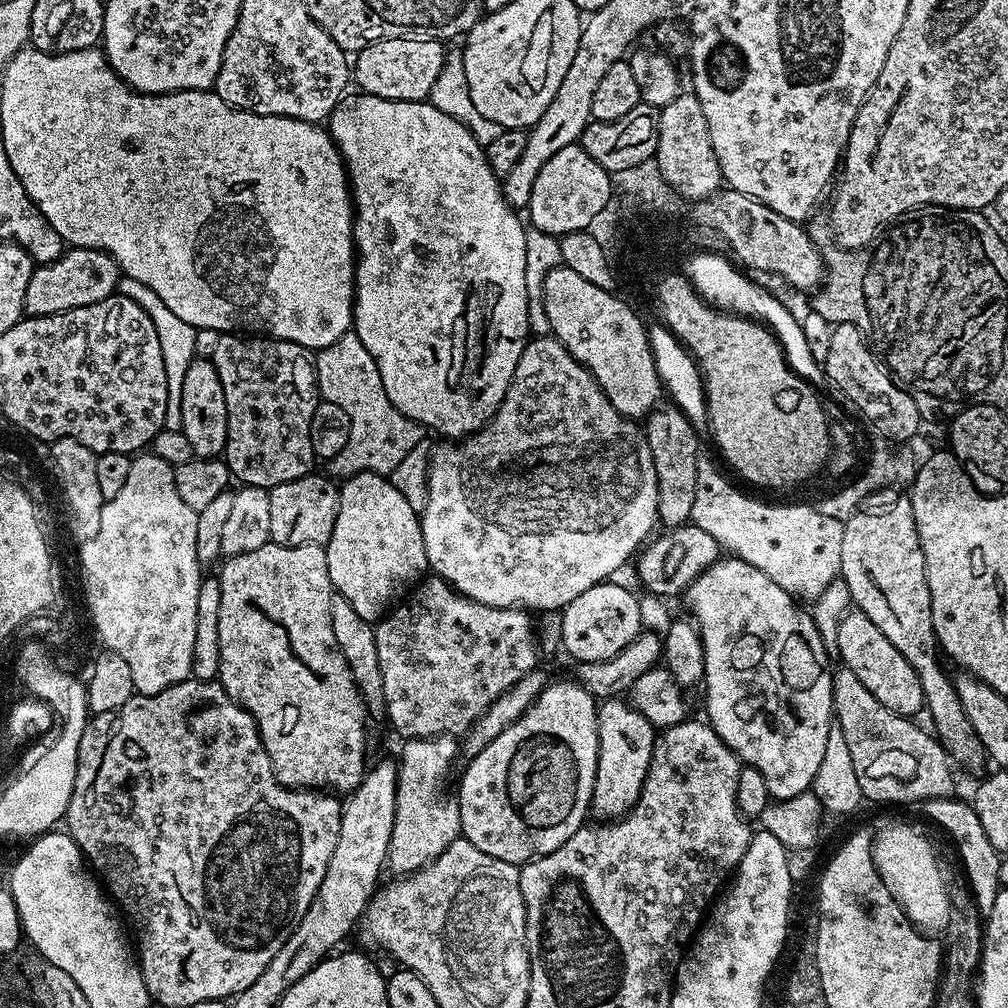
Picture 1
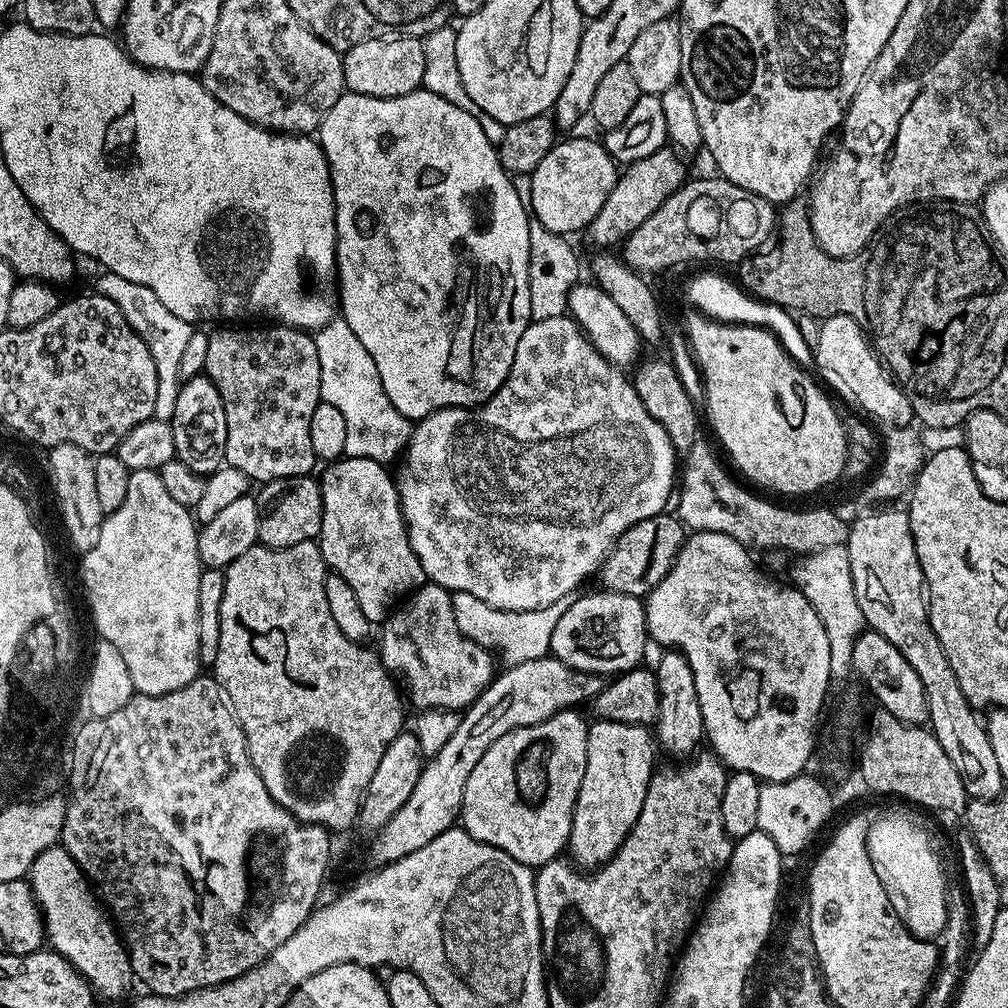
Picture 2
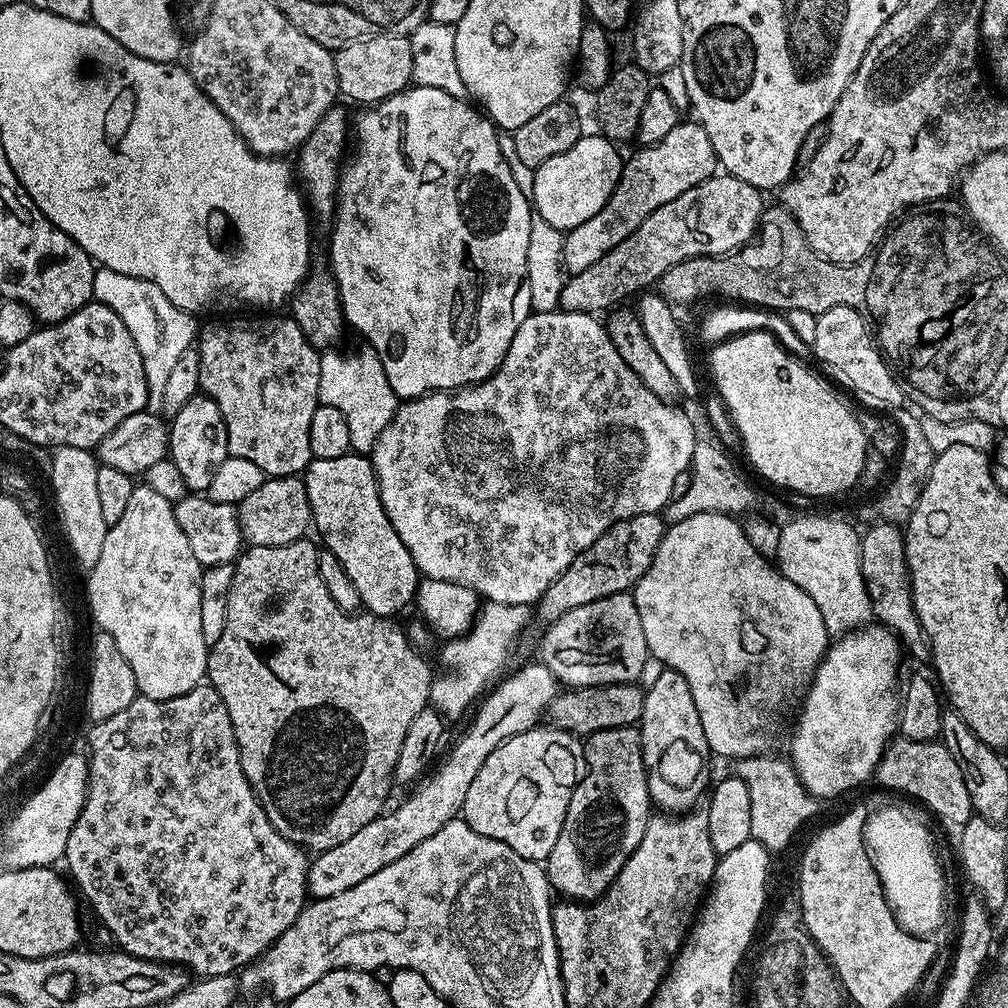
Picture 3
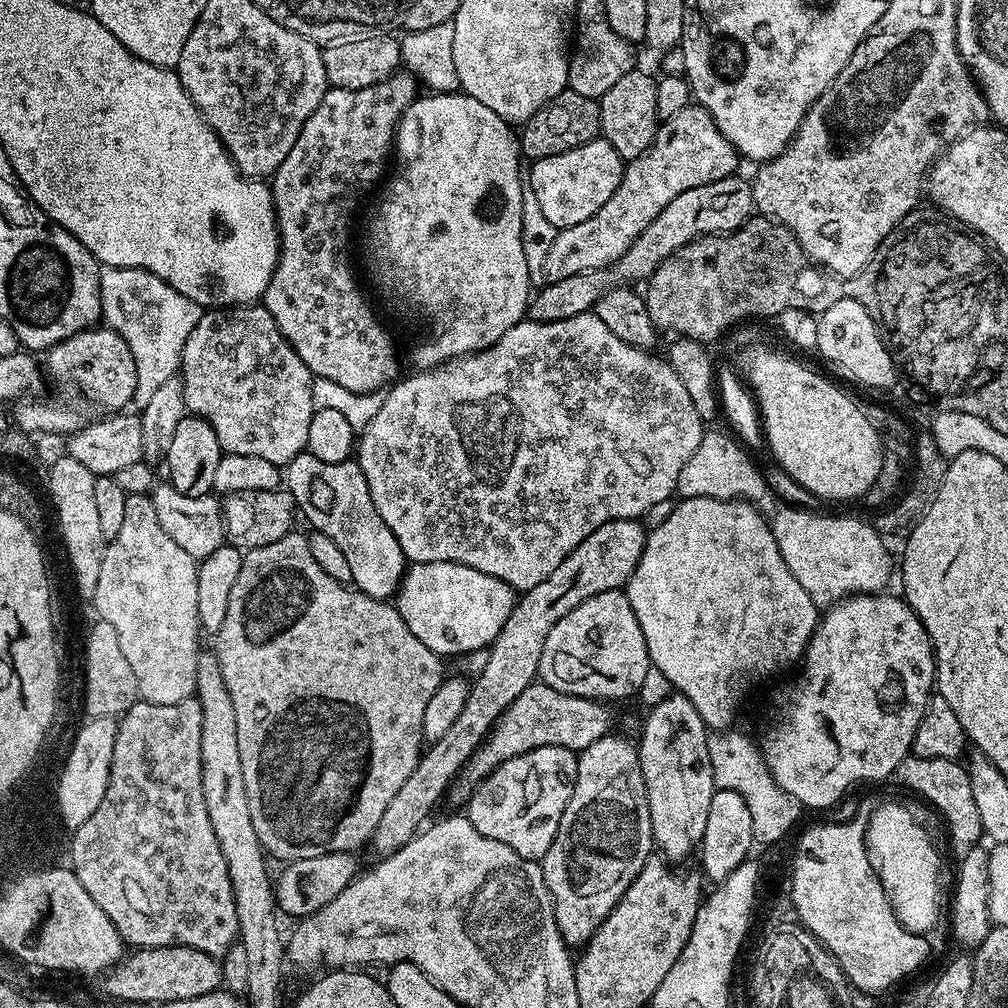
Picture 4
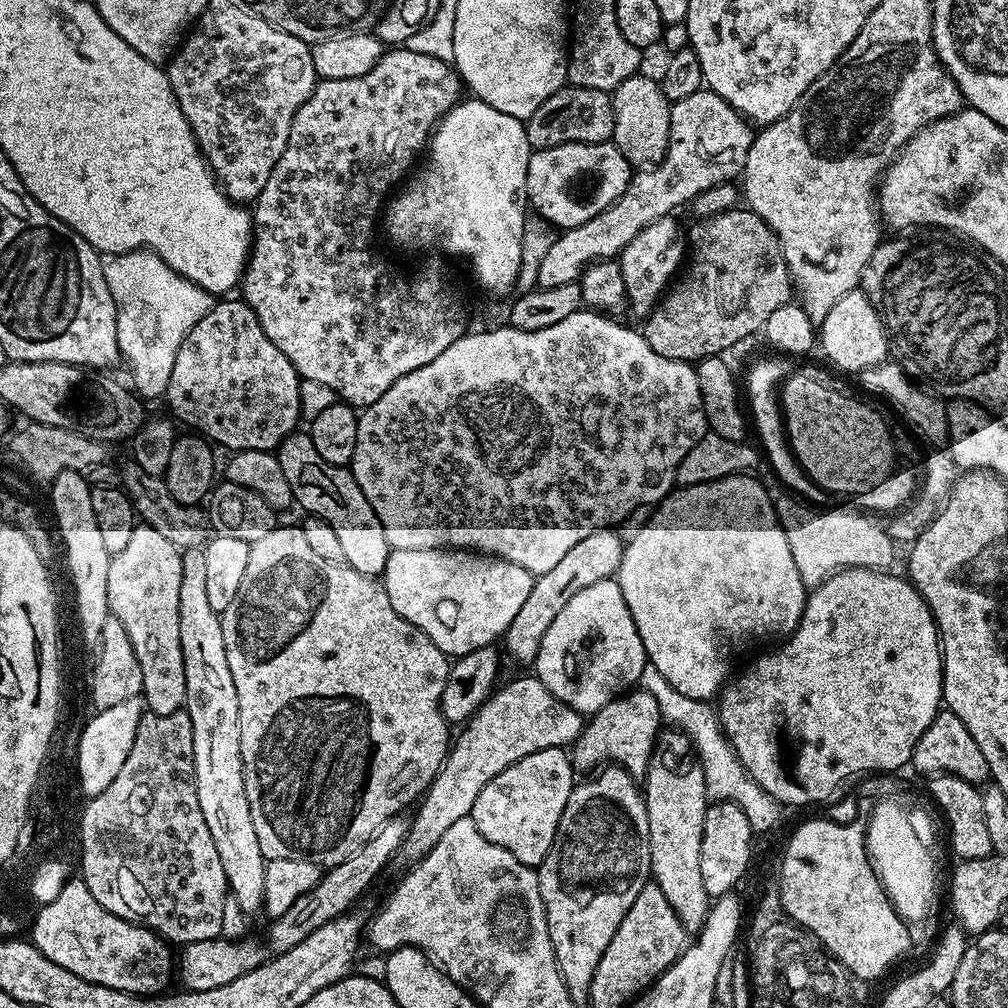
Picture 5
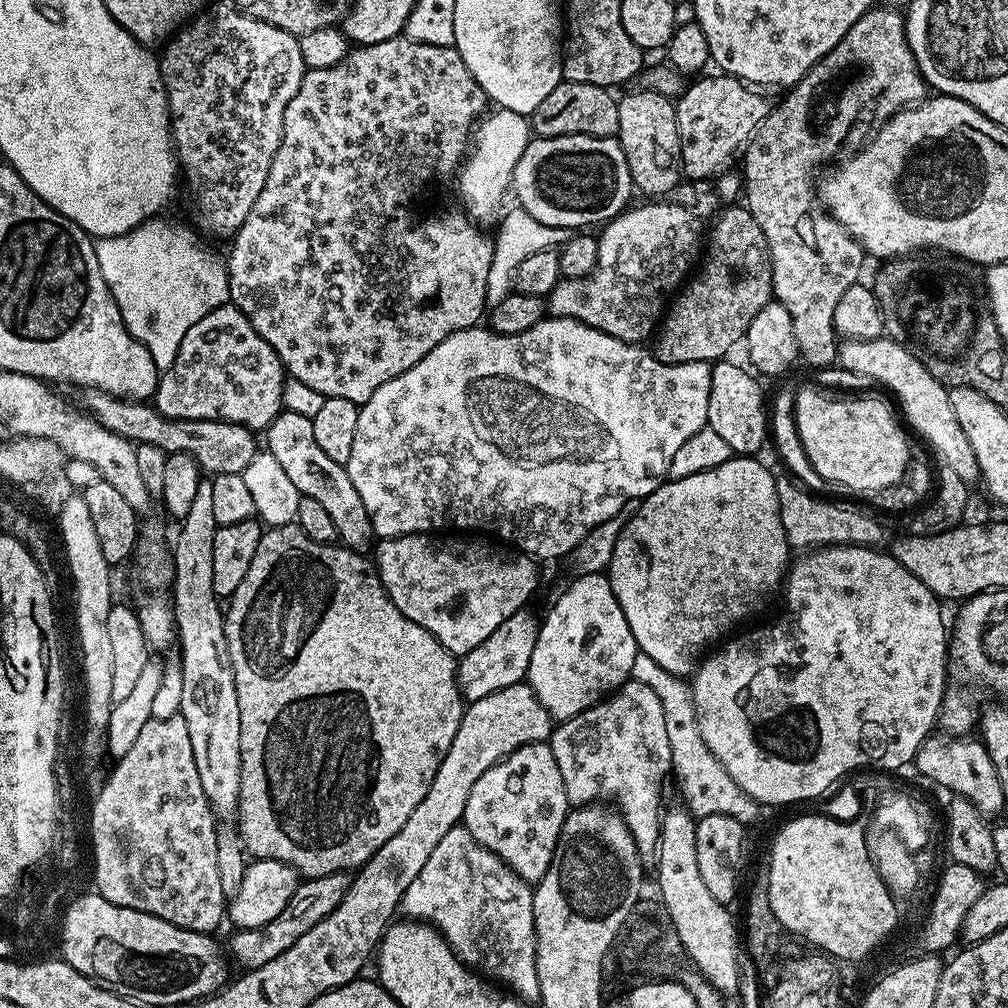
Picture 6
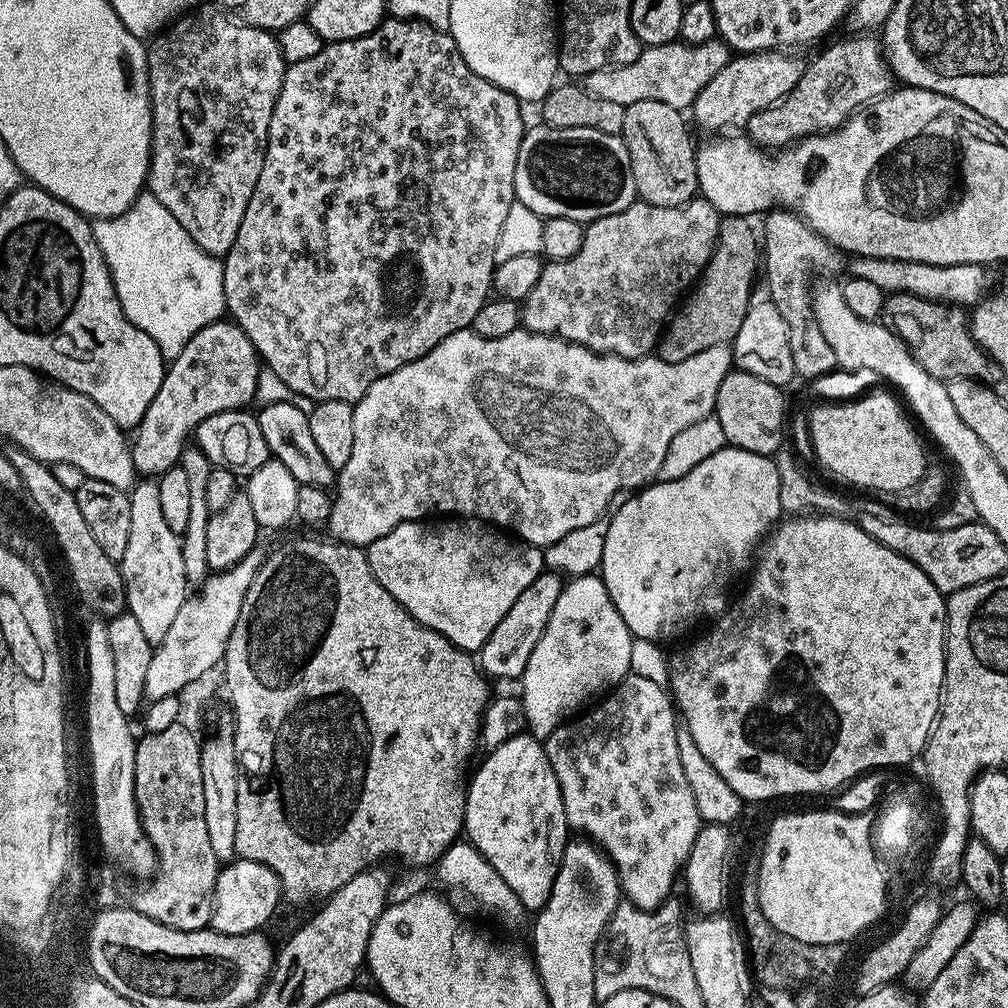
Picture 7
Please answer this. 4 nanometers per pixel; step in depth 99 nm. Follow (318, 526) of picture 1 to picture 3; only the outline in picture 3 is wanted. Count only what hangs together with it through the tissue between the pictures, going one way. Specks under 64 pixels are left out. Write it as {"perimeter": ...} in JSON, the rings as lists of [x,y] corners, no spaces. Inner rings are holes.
{"perimeter":[[[299,475],[270,476],[264,479],[258,490],[246,494],[236,508],[237,520],[245,545],[286,546],[295,540],[305,539],[313,527],[310,498],[306,498],[306,486]]]}

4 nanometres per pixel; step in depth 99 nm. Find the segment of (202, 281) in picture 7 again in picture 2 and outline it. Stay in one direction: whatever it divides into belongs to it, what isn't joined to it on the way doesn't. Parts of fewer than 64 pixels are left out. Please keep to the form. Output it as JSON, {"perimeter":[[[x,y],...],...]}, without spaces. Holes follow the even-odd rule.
{"perimeter":[[[105,271],[103,275],[104,277],[97,282],[95,291],[99,295],[110,298],[110,302],[114,302],[114,306],[118,306],[118,310],[122,310],[126,322],[130,322],[130,326],[140,335],[142,342],[146,342],[146,346],[150,346],[150,358],[154,358],[154,370],[158,370],[158,399],[154,402],[154,417],[159,420],[171,421],[174,414],[174,402],[178,402],[178,390],[182,383],[178,366],[182,363],[182,353],[189,342],[190,334],[194,331],[193,325],[178,318],[178,314],[170,314],[170,310],[166,310],[166,306],[162,306],[162,301],[158,299],[158,294],[154,294],[154,290],[150,290],[146,286],[138,286],[138,282],[130,282],[130,278],[122,278],[113,272]]]}

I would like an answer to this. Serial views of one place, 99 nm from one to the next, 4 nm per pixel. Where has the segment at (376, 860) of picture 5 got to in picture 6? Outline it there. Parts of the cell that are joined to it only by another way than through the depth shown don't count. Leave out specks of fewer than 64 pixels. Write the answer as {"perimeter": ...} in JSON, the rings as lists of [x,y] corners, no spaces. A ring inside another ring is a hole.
{"perimeter":[[[335,872],[297,883],[290,902],[286,902],[286,910],[282,910],[278,918],[266,922],[266,926],[233,931],[233,936],[228,940],[229,949],[227,948],[230,956],[232,951],[231,959],[233,961],[236,959],[244,970],[266,966],[266,962],[274,962],[278,954],[286,954],[286,950],[290,950],[290,946],[294,946],[294,942],[298,942],[298,938],[302,938],[306,930],[318,926],[318,922],[322,922],[322,918],[326,918],[326,914],[330,914],[334,906],[342,902],[342,898],[346,898],[350,885],[352,885],[352,876],[348,872]]]}

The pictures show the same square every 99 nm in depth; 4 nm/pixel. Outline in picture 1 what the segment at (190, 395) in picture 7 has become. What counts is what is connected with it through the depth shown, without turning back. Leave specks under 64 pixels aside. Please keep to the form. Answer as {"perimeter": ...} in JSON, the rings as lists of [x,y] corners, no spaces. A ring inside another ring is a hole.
{"perimeter":[[[221,334],[218,338],[218,347],[210,357],[213,366],[218,370],[218,382],[222,382],[222,394],[226,394],[226,414],[228,415],[228,437],[222,453],[222,459],[228,466],[228,471],[236,476],[241,485],[270,489],[279,484],[294,482],[298,478],[309,475],[313,471],[312,463],[317,463],[318,458],[310,442],[310,422],[314,418],[314,410],[318,403],[318,389],[316,386],[316,365],[309,349],[295,344],[289,340],[274,340],[263,334]]]}

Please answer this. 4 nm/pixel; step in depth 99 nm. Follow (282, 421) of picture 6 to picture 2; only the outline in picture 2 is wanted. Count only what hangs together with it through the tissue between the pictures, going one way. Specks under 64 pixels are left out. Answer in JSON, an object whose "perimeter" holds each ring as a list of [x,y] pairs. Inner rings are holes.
{"perimeter":[[[344,456],[325,468],[328,469],[318,476],[322,490],[320,553],[325,565],[346,578],[350,590],[358,594],[358,606],[362,606],[373,626],[383,625],[394,605],[426,580],[408,541],[408,528],[400,509],[400,489],[393,473],[391,476],[385,465],[370,458]]]}

